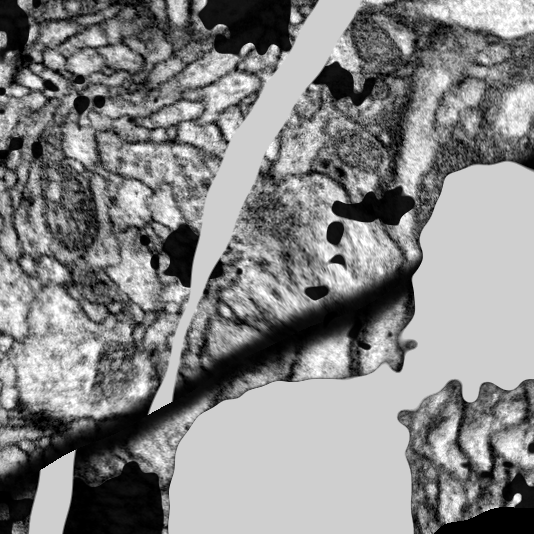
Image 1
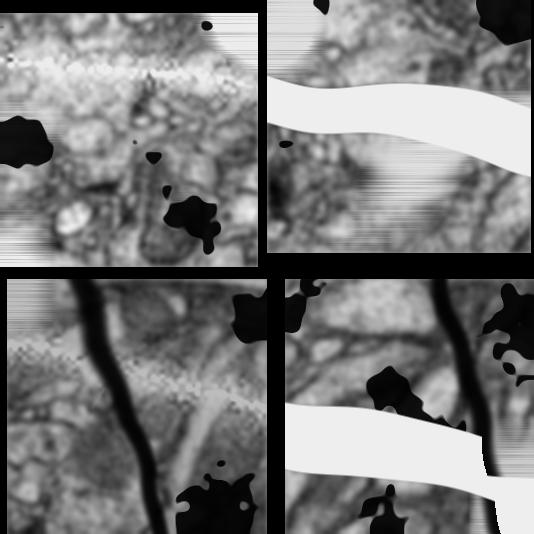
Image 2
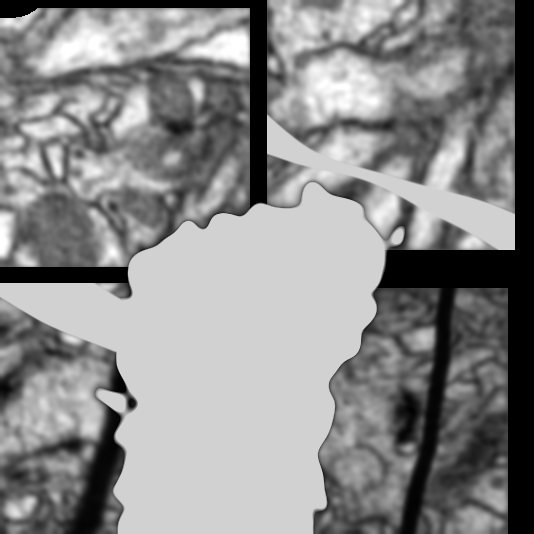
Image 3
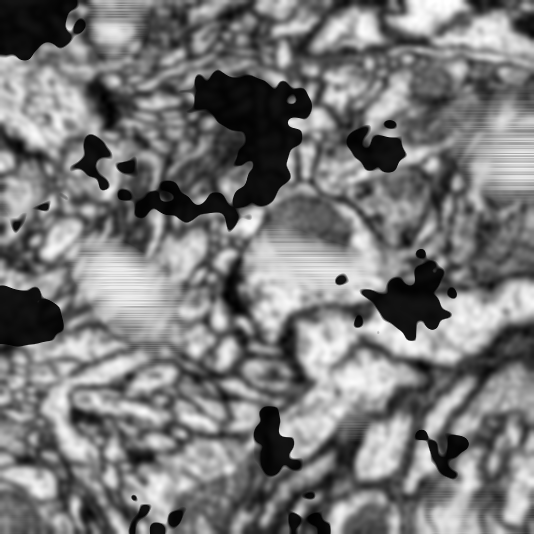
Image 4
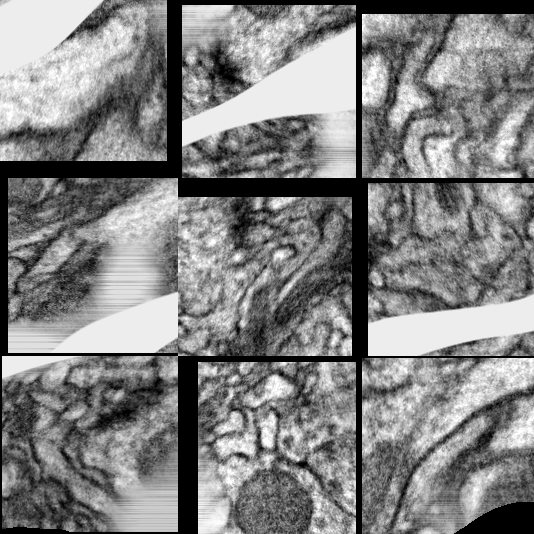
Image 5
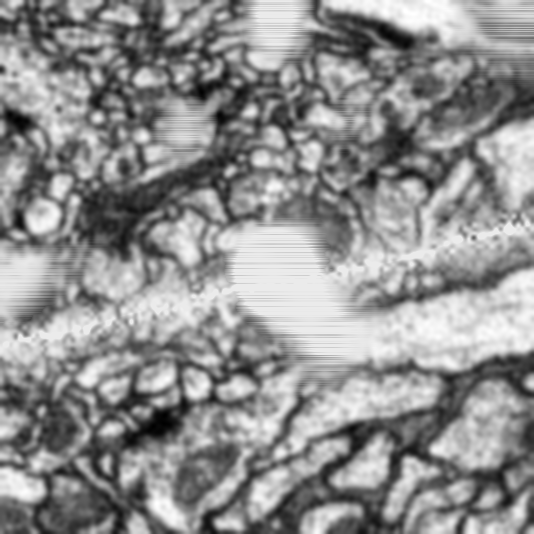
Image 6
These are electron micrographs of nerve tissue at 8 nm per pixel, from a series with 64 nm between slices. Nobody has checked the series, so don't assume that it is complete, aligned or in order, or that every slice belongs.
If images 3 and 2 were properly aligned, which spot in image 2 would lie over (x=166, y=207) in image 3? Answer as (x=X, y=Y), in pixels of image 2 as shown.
(x=178, y=410)

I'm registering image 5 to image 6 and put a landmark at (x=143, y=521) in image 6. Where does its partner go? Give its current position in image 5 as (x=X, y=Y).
(x=110, y=496)

